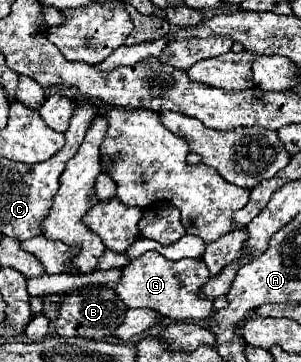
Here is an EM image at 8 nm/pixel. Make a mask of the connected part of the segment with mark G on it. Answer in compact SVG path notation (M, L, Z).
M144 252L140 258L132 260L130 266L126 266L122 270L122 280L116 284L114 292L120 296L120 300L128 308L150 308L172 320L204 320L212 314L212 302L202 300L198 296L206 278L208 278L208 268L200 258L184 258L184 260L172 262L172 260L166 260L164 256L160 256L158 252Z

